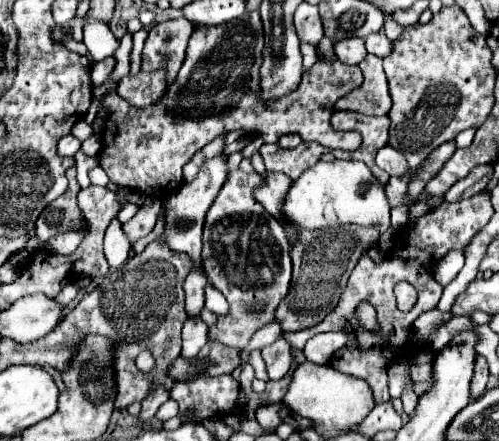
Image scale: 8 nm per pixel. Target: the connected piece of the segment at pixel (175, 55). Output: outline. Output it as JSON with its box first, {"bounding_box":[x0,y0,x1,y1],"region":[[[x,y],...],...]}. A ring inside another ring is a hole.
{"bounding_box":[142,17,194,83],"region":[[[186,17],[154,25],[148,31],[148,39],[142,49],[142,71],[166,67],[170,73],[168,83],[172,83],[184,61],[184,51],[192,31],[194,27]]]}

